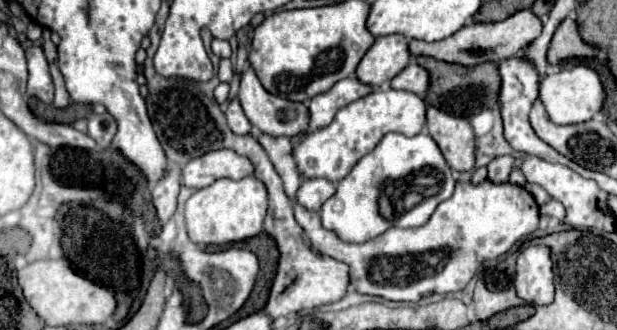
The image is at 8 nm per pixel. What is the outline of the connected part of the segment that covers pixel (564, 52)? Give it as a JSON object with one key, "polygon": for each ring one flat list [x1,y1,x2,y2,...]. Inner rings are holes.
{"polygon":[[565,18,561,22,561,26,557,28,551,44,549,44,547,62,549,64,559,64,559,62,569,60,569,58,593,58,595,54,597,54,597,48,587,46,581,40,575,20]]}

